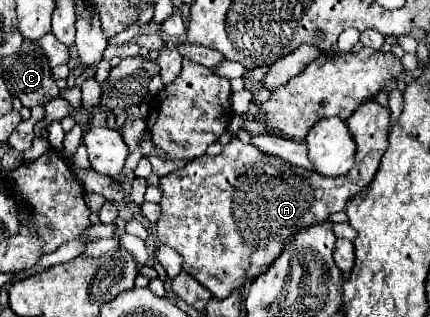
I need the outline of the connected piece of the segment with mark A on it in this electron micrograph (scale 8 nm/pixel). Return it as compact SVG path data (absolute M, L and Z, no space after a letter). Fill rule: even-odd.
M372 99L360 105L360 109L356 109L356 113L352 113L346 123L358 145L358 153L356 165L342 177L318 177L314 171L306 171L268 153L260 153L260 149L254 149L252 143L242 143L238 137L224 145L218 155L202 155L194 161L188 161L184 169L164 175L158 185L162 191L162 215L156 223L158 239L184 257L184 271L192 273L216 299L226 299L234 289L244 287L246 283L254 281L254 277L264 273L282 253L286 239L296 235L302 227L306 229L328 221L332 213L346 207L350 197L370 185L388 147L390 109Z

